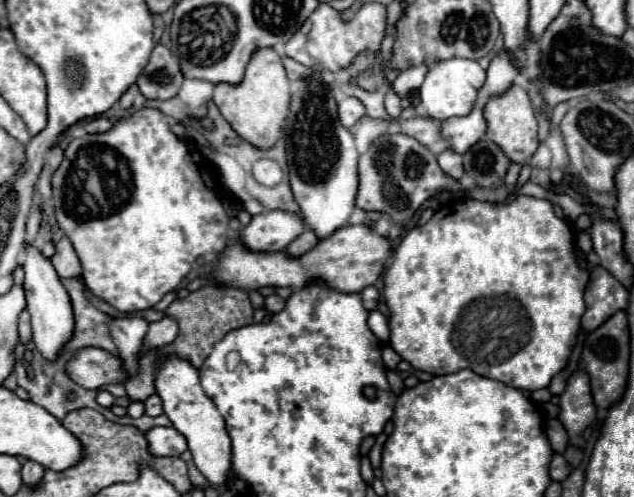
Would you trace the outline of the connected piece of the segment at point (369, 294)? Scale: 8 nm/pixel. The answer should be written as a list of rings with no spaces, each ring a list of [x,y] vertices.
[[[366,287],[366,289],[362,289],[360,295],[362,295],[364,307],[366,307],[368,311],[374,311],[376,305],[378,305],[378,289],[376,289],[376,287]]]

